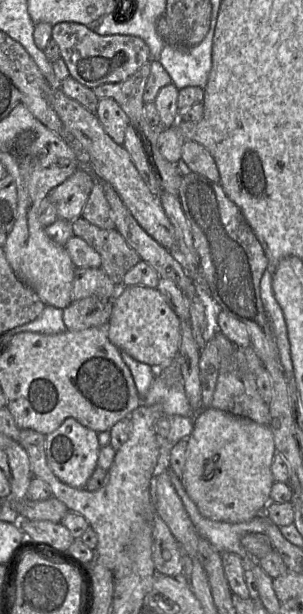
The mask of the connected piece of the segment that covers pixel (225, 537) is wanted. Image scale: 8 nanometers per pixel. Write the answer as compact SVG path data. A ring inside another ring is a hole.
M170 470L170 477L200 537L206 539L221 554L224 552L231 552L239 555L243 560L255 560L244 548L241 540L249 533L266 533L272 522L265 513L258 514L250 521L242 523L210 520L201 515L196 504L186 493L181 479L176 475L174 470Z

